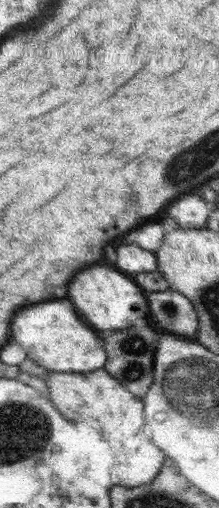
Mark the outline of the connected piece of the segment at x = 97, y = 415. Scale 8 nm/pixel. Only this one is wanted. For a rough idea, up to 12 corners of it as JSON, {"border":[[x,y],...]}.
{"border":[[104,369],[51,371],[51,403],[91,421],[114,453],[109,481],[151,483],[166,453],[145,404]]}

